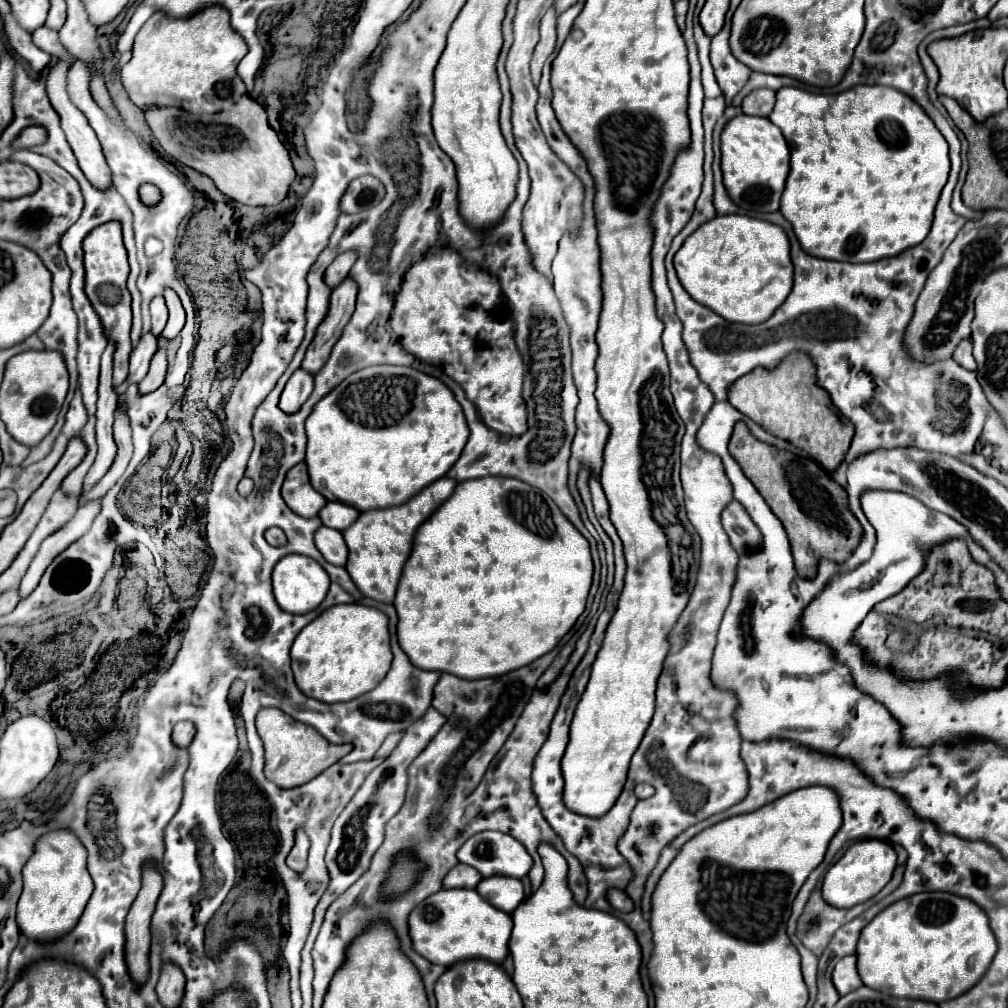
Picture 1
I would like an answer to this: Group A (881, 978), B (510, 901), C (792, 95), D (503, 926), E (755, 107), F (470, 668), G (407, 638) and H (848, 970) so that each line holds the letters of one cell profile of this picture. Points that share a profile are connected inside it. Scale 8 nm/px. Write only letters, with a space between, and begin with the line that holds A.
A
B
C
D
E
F G
H

